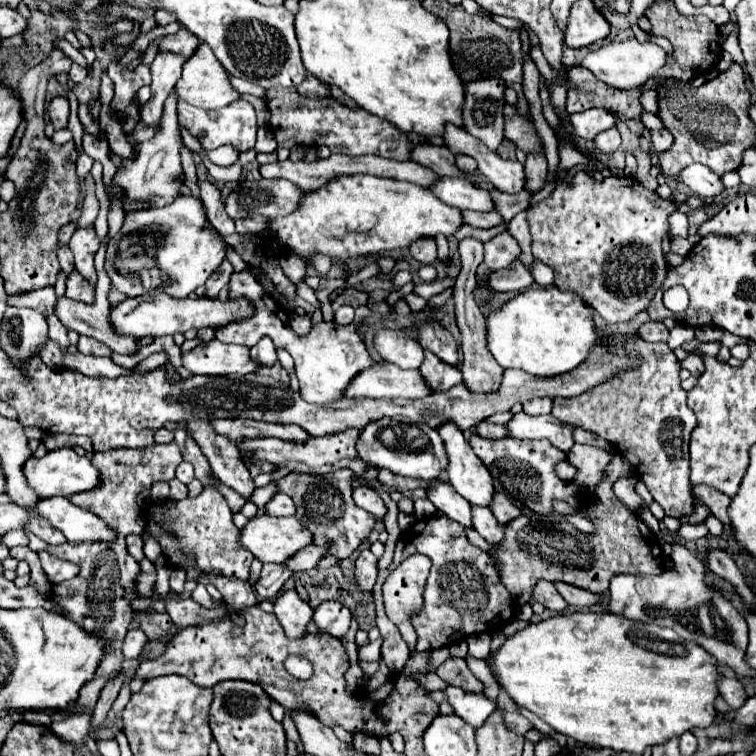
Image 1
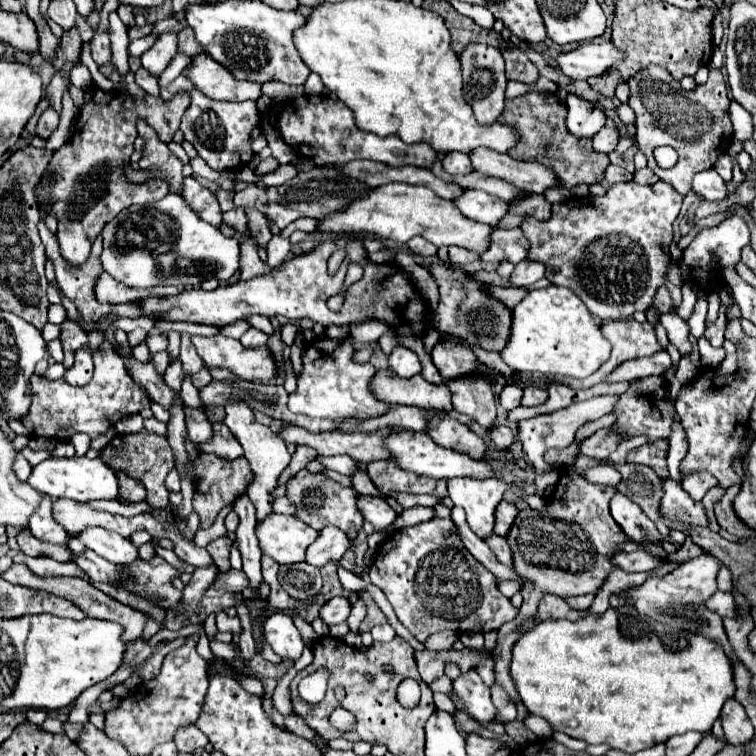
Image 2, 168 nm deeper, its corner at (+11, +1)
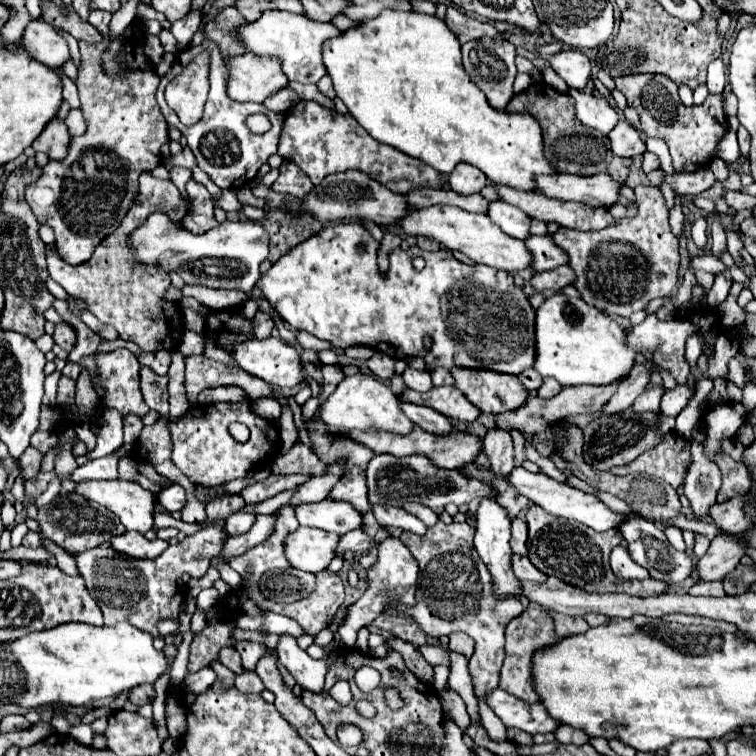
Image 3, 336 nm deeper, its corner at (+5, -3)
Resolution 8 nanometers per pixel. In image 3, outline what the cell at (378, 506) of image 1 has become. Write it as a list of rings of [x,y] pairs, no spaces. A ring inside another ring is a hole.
[[[372,506],[376,520],[382,526],[394,526],[406,532],[414,532],[414,534],[424,534],[428,528],[424,526],[422,520],[418,520],[414,514],[406,512],[404,508],[396,508],[396,506]]]

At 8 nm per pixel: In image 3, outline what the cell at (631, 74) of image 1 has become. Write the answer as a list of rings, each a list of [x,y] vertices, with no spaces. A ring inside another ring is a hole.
[[[562,50],[550,56],[550,68],[570,86],[582,90],[590,78],[590,60],[580,50]]]

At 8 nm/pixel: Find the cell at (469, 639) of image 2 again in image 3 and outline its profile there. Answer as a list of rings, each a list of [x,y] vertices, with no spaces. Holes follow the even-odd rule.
[[[504,690],[490,692],[486,700],[496,716],[504,722],[504,726],[514,726],[528,734],[546,734],[554,732],[560,726],[560,722],[556,718],[550,718],[548,710],[540,702],[528,704],[514,698],[512,694],[506,694]]]

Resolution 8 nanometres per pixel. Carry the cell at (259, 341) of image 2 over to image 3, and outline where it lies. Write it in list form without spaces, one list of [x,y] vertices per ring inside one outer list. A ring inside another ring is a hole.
[[[258,310],[254,316],[254,336],[256,338],[270,338],[270,332],[274,328],[274,314]]]

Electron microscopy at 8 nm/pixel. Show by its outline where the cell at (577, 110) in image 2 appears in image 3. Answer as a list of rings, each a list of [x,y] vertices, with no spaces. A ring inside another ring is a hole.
[[[568,90],[568,94],[576,100],[576,116],[588,128],[594,128],[602,134],[608,134],[620,120],[618,112],[606,102],[602,96],[584,94],[580,90]]]

